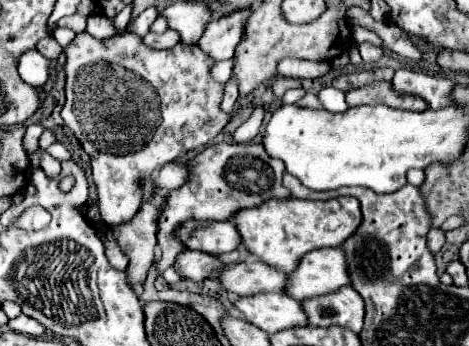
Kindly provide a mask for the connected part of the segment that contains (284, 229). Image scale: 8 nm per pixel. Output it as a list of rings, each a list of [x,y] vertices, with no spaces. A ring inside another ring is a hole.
[[[339,196],[325,202],[271,198],[257,208],[243,208],[241,212],[235,212],[233,222],[251,254],[255,254],[265,264],[279,268],[279,272],[291,272],[301,256],[309,250],[341,246],[343,240],[347,240],[347,236],[351,236],[361,224],[361,210],[359,202],[351,196]]]

